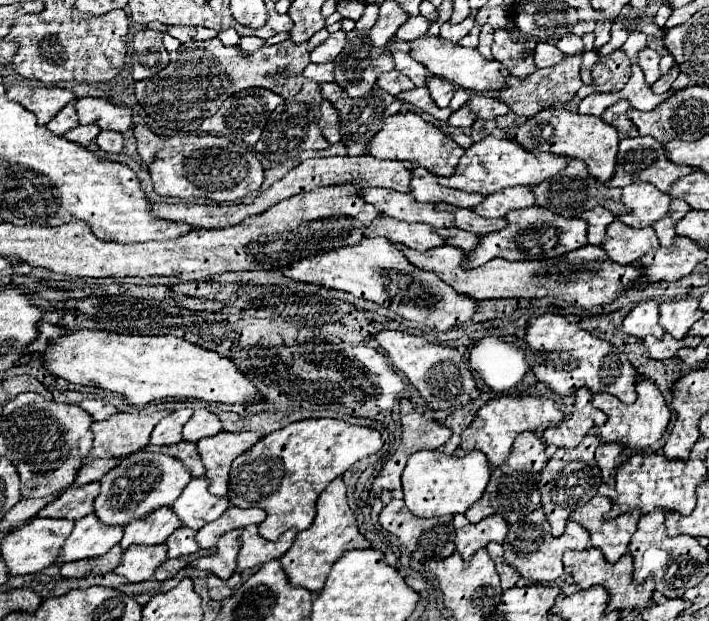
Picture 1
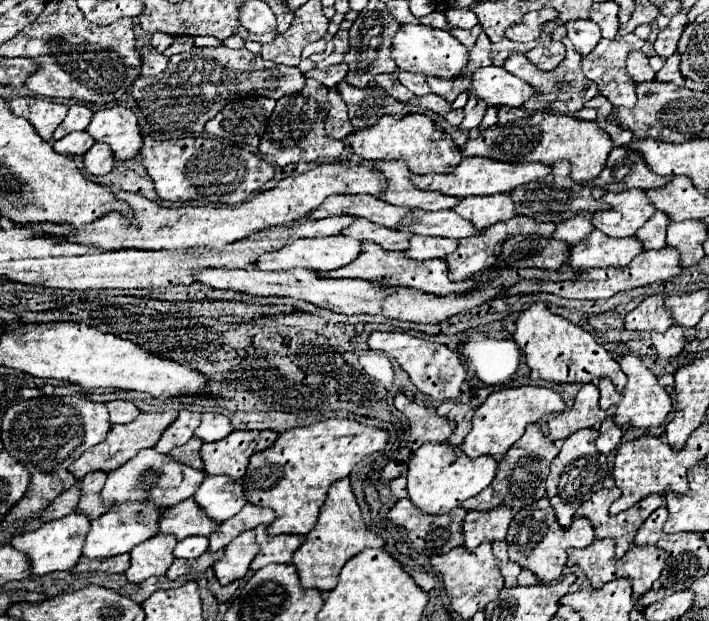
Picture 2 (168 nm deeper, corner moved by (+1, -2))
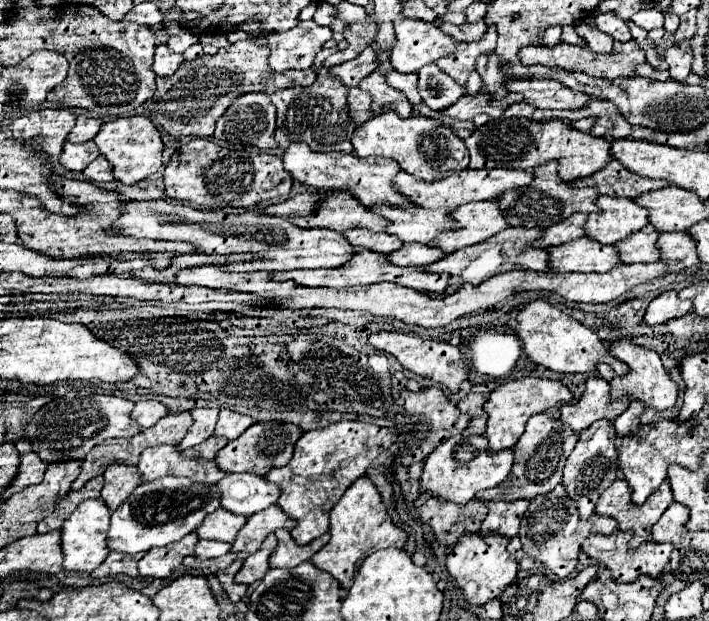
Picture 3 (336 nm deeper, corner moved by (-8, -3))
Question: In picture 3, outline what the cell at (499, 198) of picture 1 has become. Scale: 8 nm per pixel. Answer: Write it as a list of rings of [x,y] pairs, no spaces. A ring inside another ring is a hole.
[[[498,201],[466,203],[452,209],[450,217],[458,221],[458,231],[448,231],[446,235],[440,235],[434,243],[428,243],[446,251],[446,255],[466,245],[480,243],[486,237],[492,237],[494,233],[500,233],[508,227],[504,211],[498,207]]]

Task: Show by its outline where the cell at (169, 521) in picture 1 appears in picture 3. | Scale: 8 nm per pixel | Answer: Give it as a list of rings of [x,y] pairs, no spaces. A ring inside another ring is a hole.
[[[218,507],[214,513],[206,515],[202,525],[196,529],[196,535],[198,539],[232,541],[244,523],[246,523],[244,515],[230,515],[226,509]]]

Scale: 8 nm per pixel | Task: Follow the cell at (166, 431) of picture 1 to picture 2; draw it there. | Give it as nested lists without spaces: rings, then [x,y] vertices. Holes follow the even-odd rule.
[[[181,410],[179,418],[165,430],[163,438],[157,442],[159,452],[171,452],[173,448],[185,444],[189,438],[193,438],[195,428],[201,424],[201,414],[191,410]]]

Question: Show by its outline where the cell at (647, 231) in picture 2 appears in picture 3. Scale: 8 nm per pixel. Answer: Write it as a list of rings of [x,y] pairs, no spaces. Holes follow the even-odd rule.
[[[646,225],[642,231],[630,235],[630,239],[624,239],[622,243],[616,243],[620,251],[620,259],[624,263],[654,263],[660,259],[660,249],[656,245],[660,233]]]

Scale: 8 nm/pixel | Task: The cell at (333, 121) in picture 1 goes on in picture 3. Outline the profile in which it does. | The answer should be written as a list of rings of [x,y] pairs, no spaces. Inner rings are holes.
[[[348,89],[348,115],[356,127],[360,127],[362,123],[366,123],[372,117],[370,95],[366,95],[366,91]]]

